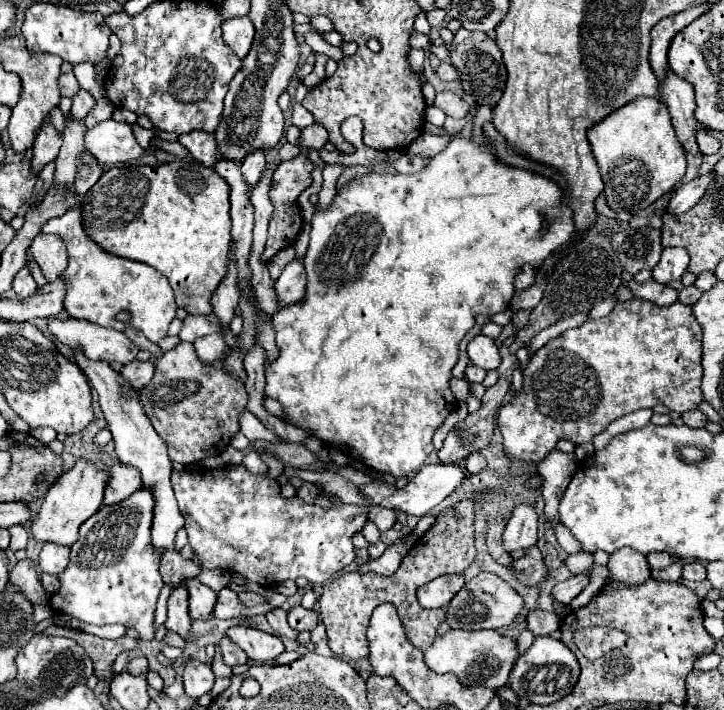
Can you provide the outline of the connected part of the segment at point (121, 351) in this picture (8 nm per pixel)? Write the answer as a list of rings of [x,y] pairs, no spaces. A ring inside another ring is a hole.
[[[49,318],[47,328],[57,342],[71,350],[81,350],[89,360],[127,364],[135,360],[139,352],[139,348],[123,332],[97,326],[89,320]]]

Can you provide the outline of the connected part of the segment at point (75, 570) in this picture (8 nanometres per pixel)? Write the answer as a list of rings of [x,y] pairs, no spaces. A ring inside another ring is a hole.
[[[141,488],[129,500],[101,506],[83,526],[79,540],[71,546],[67,568],[57,574],[59,590],[51,594],[51,608],[57,614],[75,616],[87,624],[123,624],[139,630],[141,640],[153,640],[153,612],[163,588],[157,570],[157,554],[151,546],[151,516],[153,496]]]

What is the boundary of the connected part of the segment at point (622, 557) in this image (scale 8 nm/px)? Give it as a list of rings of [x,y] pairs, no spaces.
[[[621,548],[611,554],[609,558],[609,576],[605,578],[605,584],[613,586],[639,586],[651,578],[651,570],[647,566],[647,560],[641,552],[633,548]]]

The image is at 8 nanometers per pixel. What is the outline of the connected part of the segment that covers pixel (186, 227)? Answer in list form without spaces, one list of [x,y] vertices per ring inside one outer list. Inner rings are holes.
[[[169,162],[161,166],[131,166],[111,168],[101,176],[101,182],[85,194],[81,204],[83,230],[105,252],[139,260],[159,270],[175,292],[175,302],[189,314],[209,314],[209,298],[225,274],[225,250],[231,242],[229,216],[229,186],[213,168],[195,162]]]

